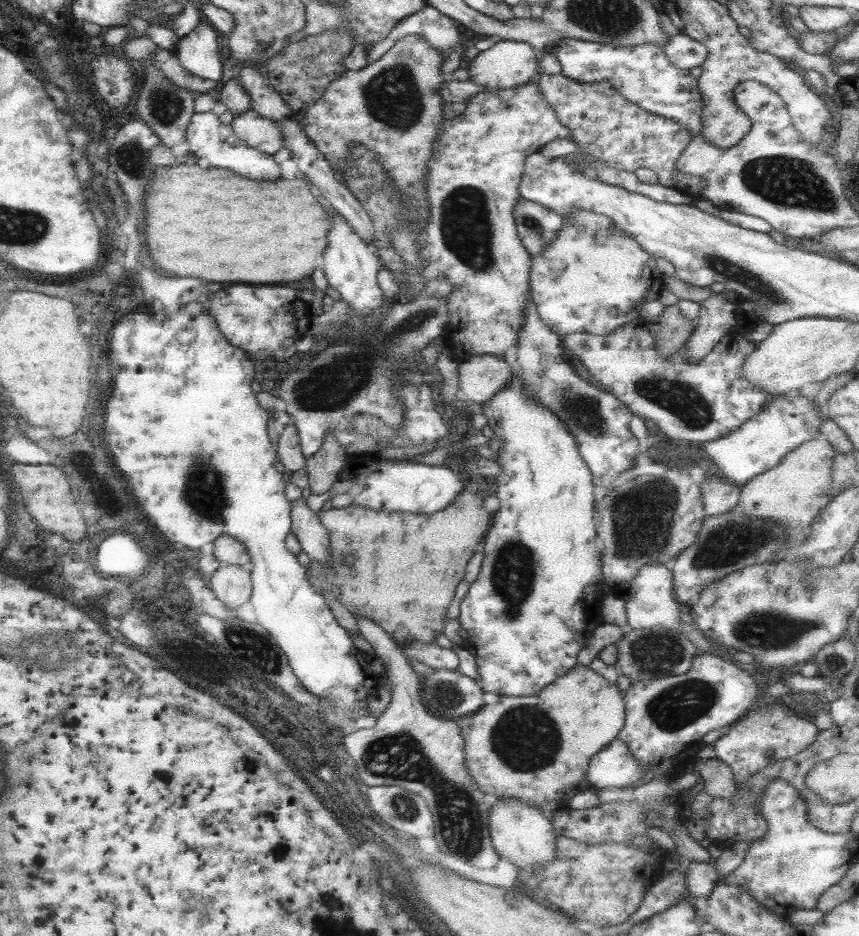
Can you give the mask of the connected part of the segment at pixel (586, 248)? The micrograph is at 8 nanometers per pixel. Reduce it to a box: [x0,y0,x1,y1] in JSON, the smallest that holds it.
[529,210,663,337]

